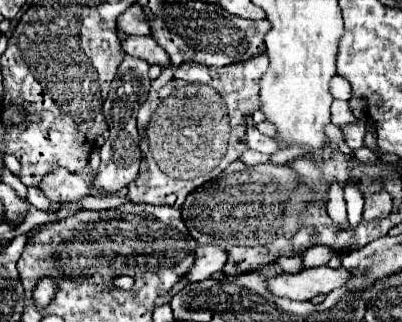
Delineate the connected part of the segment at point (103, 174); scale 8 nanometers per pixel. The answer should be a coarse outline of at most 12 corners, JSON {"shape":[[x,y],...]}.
{"shape":[[125,56],[103,116],[99,190],[117,192],[139,174],[135,118],[149,94],[149,64]]}

